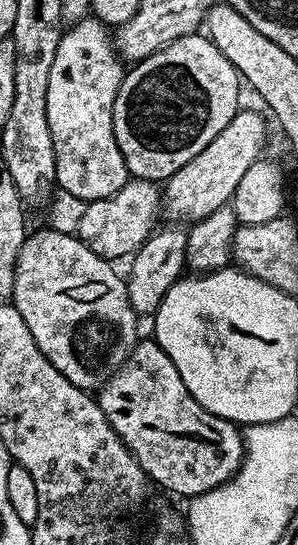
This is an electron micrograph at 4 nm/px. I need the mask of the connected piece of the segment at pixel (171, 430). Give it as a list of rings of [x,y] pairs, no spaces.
[[[156,341],[138,342],[128,361],[100,388],[99,402],[111,429],[115,429],[123,445],[160,490],[162,487],[165,491],[174,491],[184,497],[202,495],[222,487],[241,467],[245,441],[238,424],[203,409],[203,405],[191,397],[187,385],[183,385],[183,377],[179,377],[175,361],[171,361],[171,357]]]

